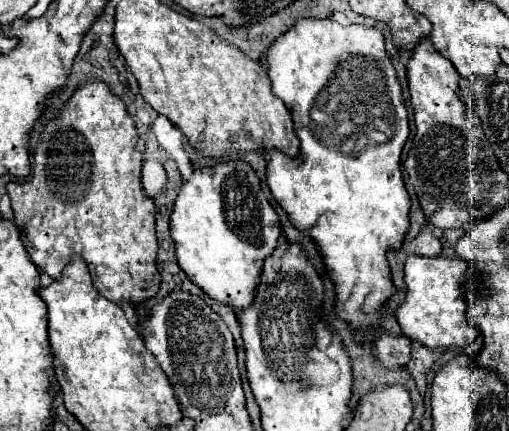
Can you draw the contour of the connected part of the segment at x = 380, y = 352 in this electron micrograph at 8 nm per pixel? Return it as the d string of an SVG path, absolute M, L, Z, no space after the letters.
M380 331L374 343L374 349L376 349L376 357L380 359L380 363L392 371L408 365L408 359L410 359L408 337L394 337L388 331Z

